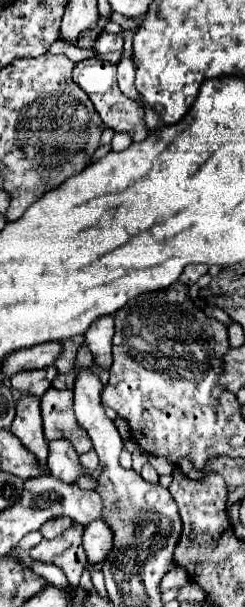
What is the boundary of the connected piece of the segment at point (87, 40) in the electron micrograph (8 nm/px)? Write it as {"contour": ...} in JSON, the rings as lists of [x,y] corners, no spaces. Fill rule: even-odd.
{"contour":[[[99,16],[97,26],[95,26],[93,30],[85,30],[85,32],[79,36],[79,40],[75,42],[75,46],[77,46],[77,48],[85,48],[85,50],[93,48],[93,46],[95,46],[95,40],[97,40],[99,34],[105,30],[105,24],[107,24],[107,22],[109,22],[109,16]]]}

